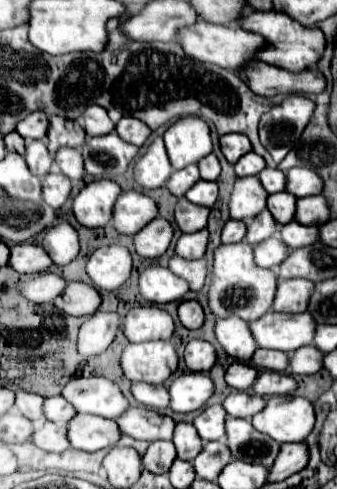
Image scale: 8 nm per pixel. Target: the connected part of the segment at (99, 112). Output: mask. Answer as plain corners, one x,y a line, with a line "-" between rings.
98,105
88,107
84,111
82,119
84,119
86,139
102,137
102,135
108,135
110,131
114,131
114,122
108,117
108,113
102,107
98,107

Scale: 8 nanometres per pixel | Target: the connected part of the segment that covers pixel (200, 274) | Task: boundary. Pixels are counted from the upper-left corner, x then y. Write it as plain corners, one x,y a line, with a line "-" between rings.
172,257
170,263
168,263
168,269
186,279
190,291
200,291
206,283
206,275
208,275
208,269
206,269
206,259
196,259
196,261
186,261
182,257

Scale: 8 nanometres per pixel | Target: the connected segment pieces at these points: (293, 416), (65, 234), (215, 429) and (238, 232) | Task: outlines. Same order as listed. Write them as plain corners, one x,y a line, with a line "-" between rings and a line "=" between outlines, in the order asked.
276,395
270,397
266,401
266,407
262,411
258,411
256,415
252,415
250,423
254,427
258,427
258,431
262,431
264,435
272,437
278,443
294,443
294,441
304,441
304,437
312,431
314,427
314,409
312,403
302,399
302,397
294,397
294,395
=
60,221
58,225
50,227
46,231
44,239
40,241
40,245
50,255
54,265
68,265
78,255
78,251
80,251
78,233
66,221
=
212,405
212,407
206,407
192,421
192,425
196,427
198,435
204,441
218,441
224,437
224,417
226,417
226,411
220,405
=
230,219
230,221
226,221
220,239
222,239
222,243
238,243
238,241
242,241
244,233
246,233
246,225
242,221

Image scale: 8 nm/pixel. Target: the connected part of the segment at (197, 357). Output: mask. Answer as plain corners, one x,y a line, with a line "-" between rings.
190,341
184,349
184,363
192,373
208,371
216,363
214,347
206,341

